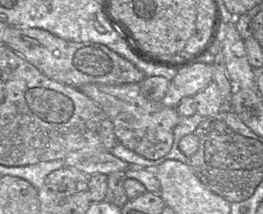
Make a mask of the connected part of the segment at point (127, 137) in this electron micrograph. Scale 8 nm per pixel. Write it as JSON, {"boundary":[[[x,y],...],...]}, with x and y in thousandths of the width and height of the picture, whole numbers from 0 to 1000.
{"boundary":[[[350,388],[300,416],[354,467],[430,575],[452,673],[570,748],[608,743],[646,710],[662,598],[684,561],[669,505],[559,463],[521,388],[441,402]]]}

